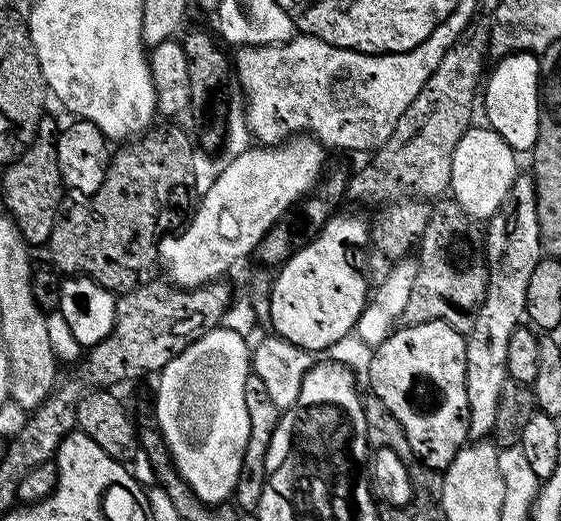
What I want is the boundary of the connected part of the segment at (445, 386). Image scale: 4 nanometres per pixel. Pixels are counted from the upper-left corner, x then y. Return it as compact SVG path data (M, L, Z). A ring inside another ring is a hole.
M411 322L397 327L383 342L373 347L370 358L370 387L369 389L380 400L384 400L384 405L388 407L388 412L396 416L400 428L404 428L404 436L408 436L410 454L417 461L421 462L427 470L444 472L452 464L452 460L467 445L470 433L468 432L468 388L466 387L466 340L467 335L461 334L456 328L452 328L446 322Z

